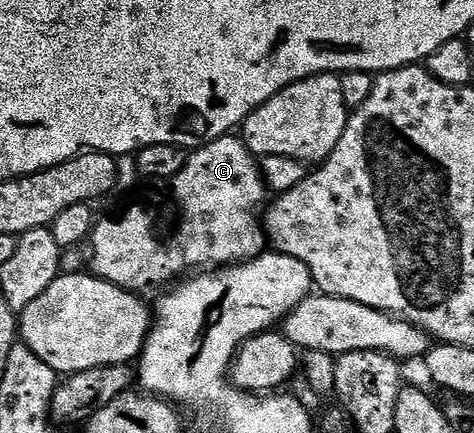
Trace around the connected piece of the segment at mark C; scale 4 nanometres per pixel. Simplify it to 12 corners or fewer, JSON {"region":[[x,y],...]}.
{"region":[[236,134],[93,225],[92,274],[168,288],[267,247]]}

